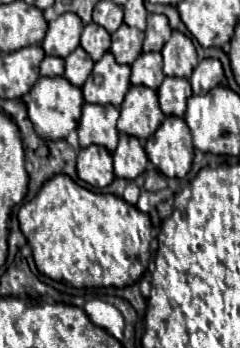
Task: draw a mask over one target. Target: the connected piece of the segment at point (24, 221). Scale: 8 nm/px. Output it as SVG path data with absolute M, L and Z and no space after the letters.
M55 175L49 179L41 191L19 209L21 231L31 245L35 265L39 273L53 281L67 283L77 289L91 287L129 287L141 279L151 261L151 243L153 243L152 223L147 214L141 213L137 207L125 203L115 195L91 193L85 187L77 185L67 175Z

